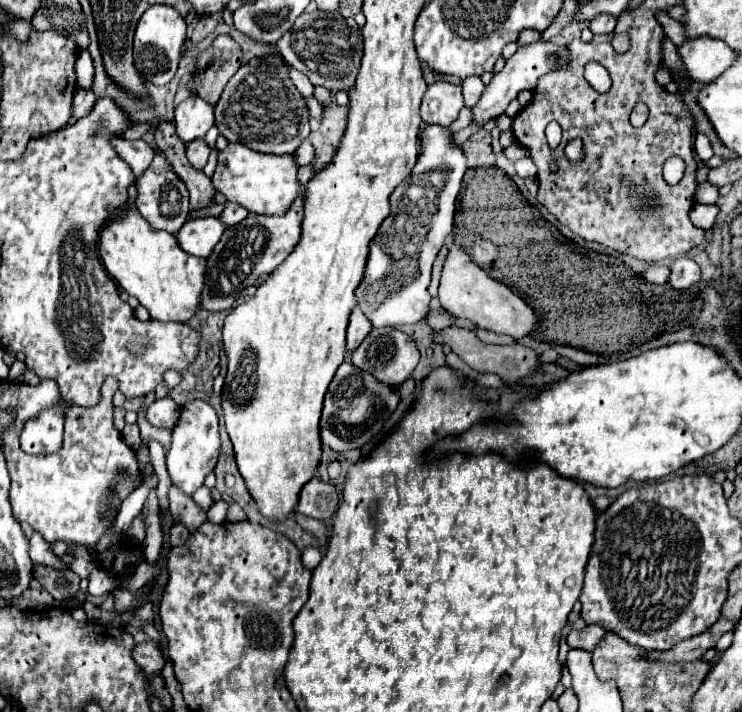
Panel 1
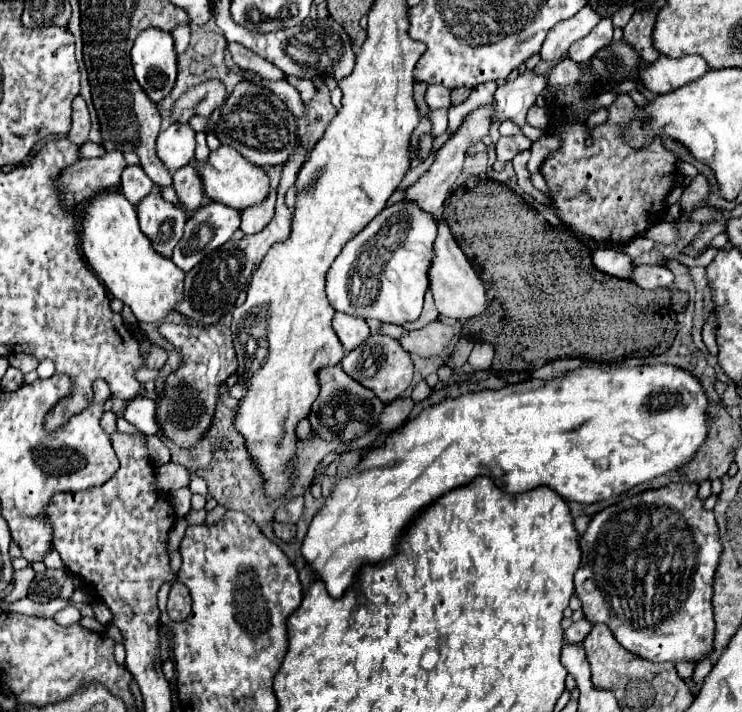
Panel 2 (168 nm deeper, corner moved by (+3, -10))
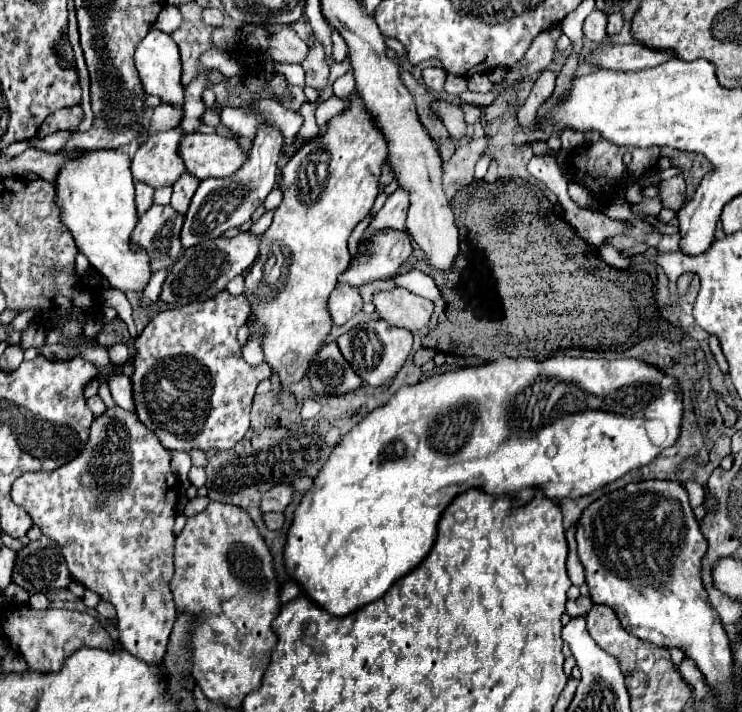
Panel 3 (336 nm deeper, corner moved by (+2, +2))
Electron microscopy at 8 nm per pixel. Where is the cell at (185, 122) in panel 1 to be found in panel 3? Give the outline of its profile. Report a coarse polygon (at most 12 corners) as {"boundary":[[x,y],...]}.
{"boundary":[[180,128],[148,136],[134,154],[132,176],[152,188],[186,170]]}

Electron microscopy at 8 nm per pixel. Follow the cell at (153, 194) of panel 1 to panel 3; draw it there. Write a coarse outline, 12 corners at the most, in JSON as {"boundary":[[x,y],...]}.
{"boundary":[[152,204],[132,232],[152,272],[180,258],[184,216]]}

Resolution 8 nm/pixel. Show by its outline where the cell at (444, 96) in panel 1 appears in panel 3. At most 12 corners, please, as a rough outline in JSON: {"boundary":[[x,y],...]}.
{"boundary":[[424,68],[424,86],[434,94],[444,92],[446,72]]}

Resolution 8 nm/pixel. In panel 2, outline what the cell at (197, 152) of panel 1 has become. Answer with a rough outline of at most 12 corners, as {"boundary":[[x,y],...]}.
{"boundary":[[195,166],[173,174],[181,206],[191,212],[203,202],[203,184]]}

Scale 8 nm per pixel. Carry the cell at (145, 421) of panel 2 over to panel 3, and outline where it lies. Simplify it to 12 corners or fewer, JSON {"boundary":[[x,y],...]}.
{"boundary":[[116,372],[108,378],[114,402],[134,410],[132,380]]}

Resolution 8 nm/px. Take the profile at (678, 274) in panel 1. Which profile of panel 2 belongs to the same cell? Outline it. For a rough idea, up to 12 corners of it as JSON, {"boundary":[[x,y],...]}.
{"boundary":[[633,266],[639,288],[667,288],[673,274],[665,266]]}

